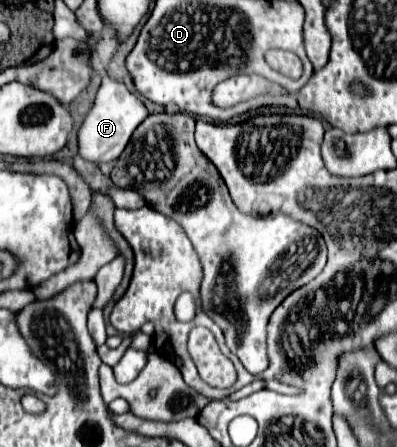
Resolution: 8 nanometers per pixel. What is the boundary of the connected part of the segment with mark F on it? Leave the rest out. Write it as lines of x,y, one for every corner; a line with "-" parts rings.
104,78
100,90
98,90
98,96
96,96
96,102
94,102
94,108
88,112
80,132
78,132
78,154
86,160
92,160
92,162
112,162
116,160
132,132
138,128
138,124
148,116
148,108
144,106
144,102
132,94
124,84
120,82
114,82
110,78

